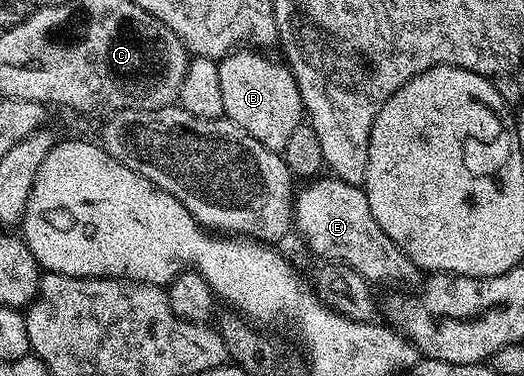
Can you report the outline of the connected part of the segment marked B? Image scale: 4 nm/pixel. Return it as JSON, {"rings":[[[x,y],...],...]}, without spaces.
{"rings":[[[238,48],[225,55],[217,62],[219,68],[219,89],[223,91],[224,117],[230,118],[247,136],[259,140],[269,150],[278,152],[284,151],[291,132],[303,124],[303,107],[301,104],[301,93],[297,87],[295,76],[284,61],[276,62],[273,58],[268,58],[268,53],[258,52],[253,48]]]}

